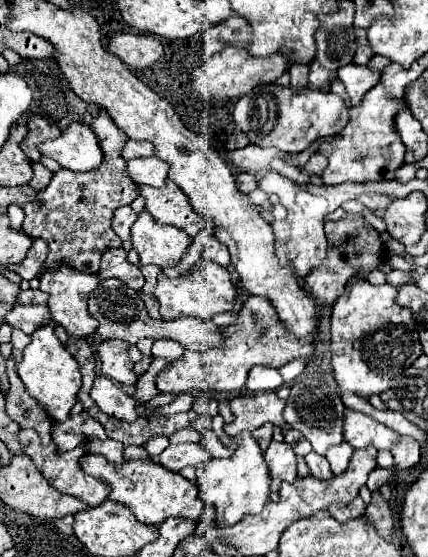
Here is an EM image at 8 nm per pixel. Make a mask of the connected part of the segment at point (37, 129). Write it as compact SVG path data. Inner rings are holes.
M31 115L31 117L27 119L27 129L29 129L29 133L25 135L25 141L21 143L21 149L23 149L23 153L25 153L31 161L39 161L39 159L41 159L41 153L39 153L39 149L37 149L37 145L39 145L41 141L55 139L55 137L61 135L59 127L53 125L53 123L49 123L43 115Z

